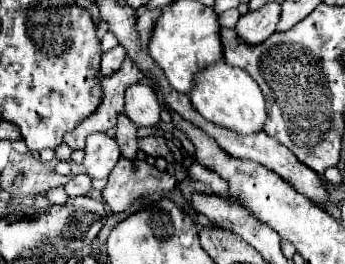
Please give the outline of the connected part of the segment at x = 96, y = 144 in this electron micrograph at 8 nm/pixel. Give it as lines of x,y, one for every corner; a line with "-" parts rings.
93,133
87,137
83,165
91,179
107,177
113,171
113,167
117,165
119,157
121,157
121,153
119,153
113,137
107,137
105,133

